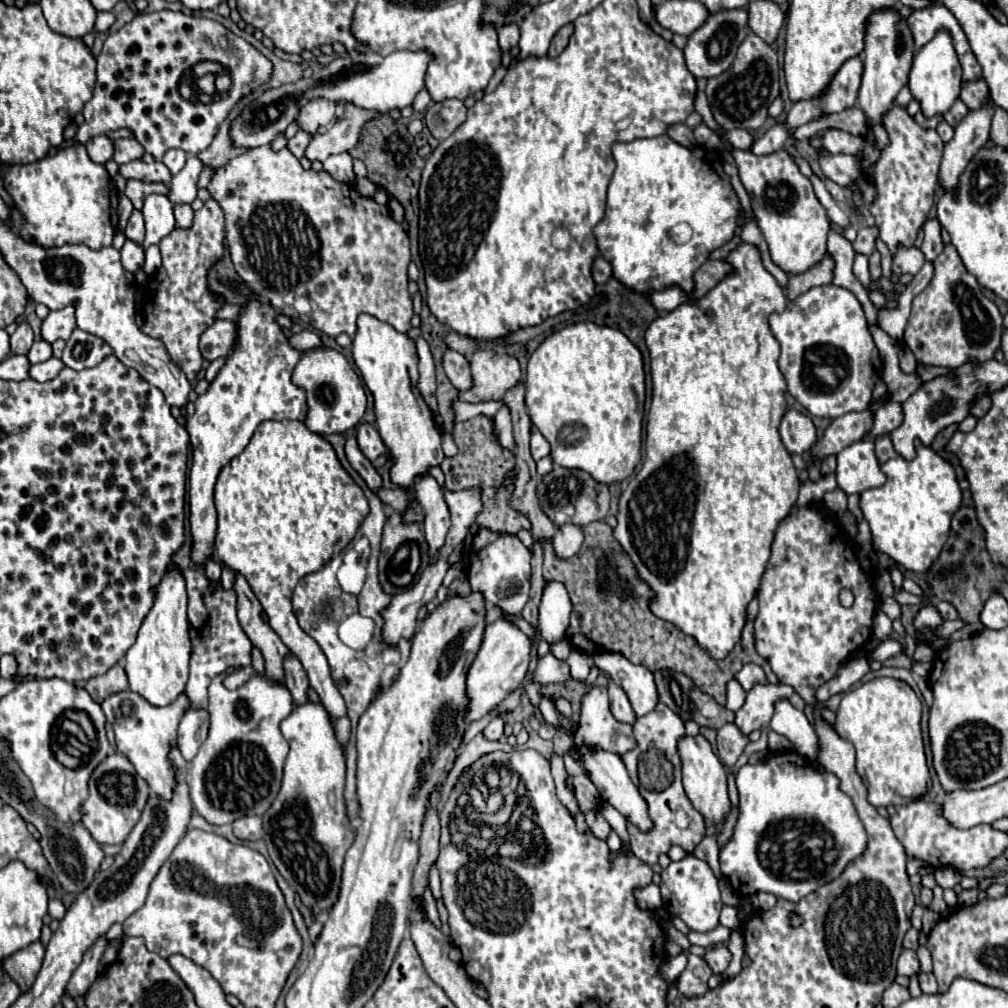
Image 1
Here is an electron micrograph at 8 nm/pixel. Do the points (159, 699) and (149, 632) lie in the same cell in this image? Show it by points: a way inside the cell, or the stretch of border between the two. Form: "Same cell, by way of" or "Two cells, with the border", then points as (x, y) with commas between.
Same cell, by way of (153, 681)

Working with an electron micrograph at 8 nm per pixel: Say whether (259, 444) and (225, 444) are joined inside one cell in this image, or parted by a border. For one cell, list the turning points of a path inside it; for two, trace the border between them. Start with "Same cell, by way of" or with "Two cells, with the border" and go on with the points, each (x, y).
Two cells, with the border (214, 498), (214, 487), (221, 468), (226, 466), (245, 449), (245, 446), (253, 437), (255, 430), (261, 422), (265, 420), (304, 421)

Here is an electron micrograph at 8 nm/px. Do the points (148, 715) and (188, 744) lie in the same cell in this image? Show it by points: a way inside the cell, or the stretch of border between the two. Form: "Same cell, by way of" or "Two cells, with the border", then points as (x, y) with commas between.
Two cells, with the border (176, 745), (177, 728), (179, 727), (179, 722), (183, 719), (185, 712), (190, 707)

